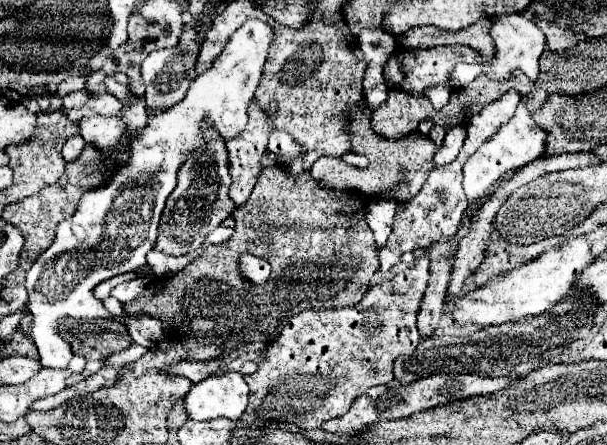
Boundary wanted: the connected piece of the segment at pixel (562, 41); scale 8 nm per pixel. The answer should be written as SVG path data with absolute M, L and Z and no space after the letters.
M536 19L534 23L544 31L546 39L548 39L548 49L552 49L552 51L570 49L570 47L574 47L578 41L584 41L584 39L586 39L584 35L578 35L578 33L574 33L574 31L566 31L566 29L562 29L562 27L556 27L556 25L546 23L546 21L538 21L538 19Z

